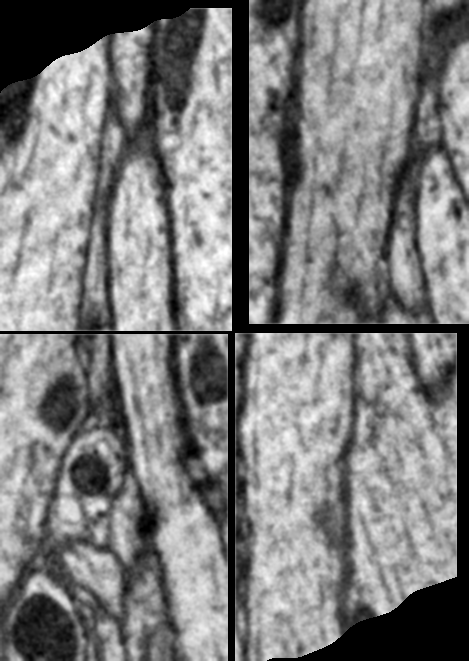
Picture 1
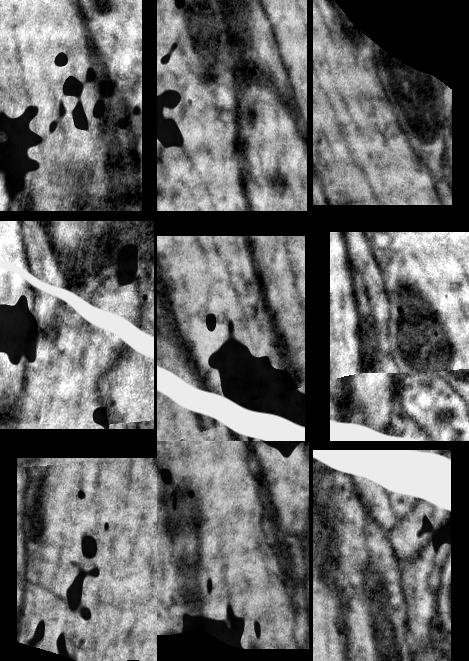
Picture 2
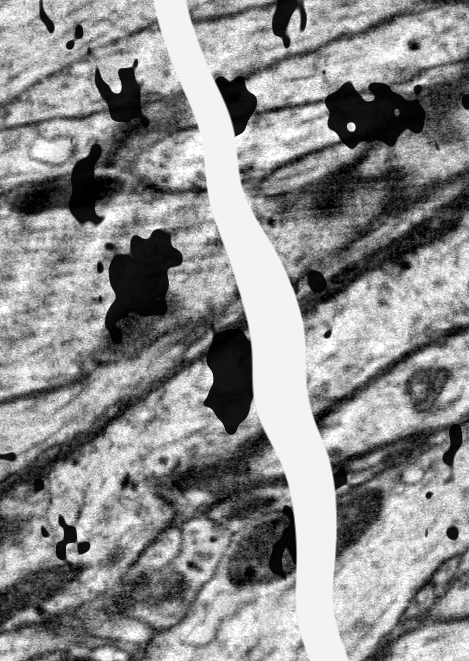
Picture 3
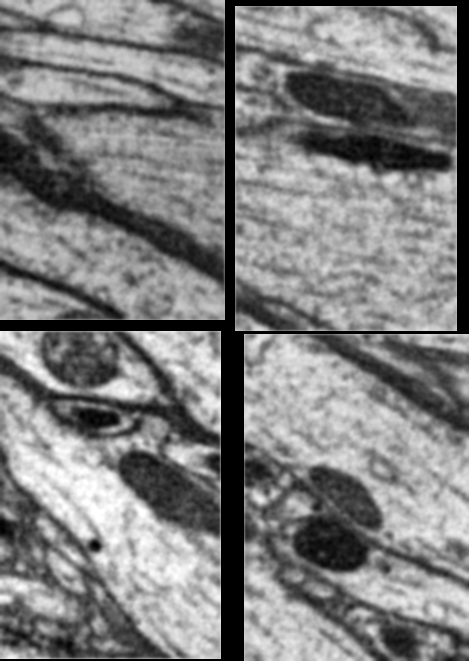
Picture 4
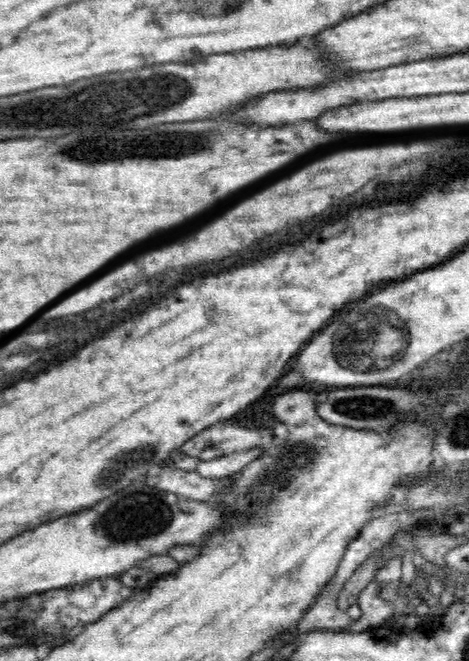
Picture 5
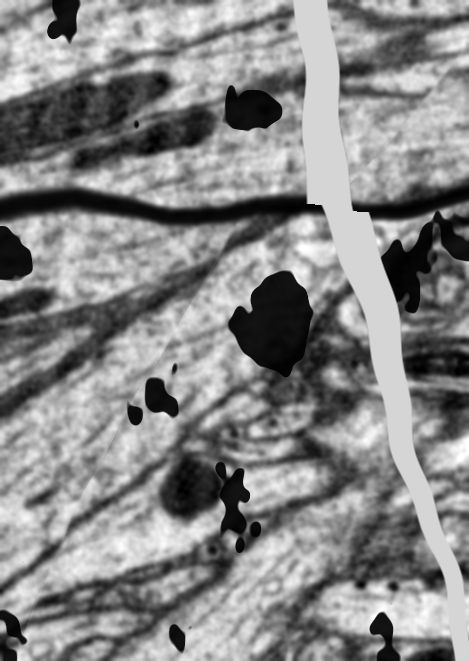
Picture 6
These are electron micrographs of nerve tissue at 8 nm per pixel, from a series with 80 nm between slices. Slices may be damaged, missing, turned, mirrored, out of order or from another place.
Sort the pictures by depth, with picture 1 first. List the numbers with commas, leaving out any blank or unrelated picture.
1, 2, 3, 4, 5, 6

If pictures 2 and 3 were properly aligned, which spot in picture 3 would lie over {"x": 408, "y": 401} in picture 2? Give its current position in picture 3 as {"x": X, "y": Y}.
{"x": 194, "y": 526}

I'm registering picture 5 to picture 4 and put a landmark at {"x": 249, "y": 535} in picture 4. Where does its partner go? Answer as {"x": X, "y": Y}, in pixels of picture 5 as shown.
{"x": 217, "y": 512}

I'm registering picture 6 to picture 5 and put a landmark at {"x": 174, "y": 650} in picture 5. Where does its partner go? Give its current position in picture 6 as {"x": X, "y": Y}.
{"x": 240, "y": 625}

